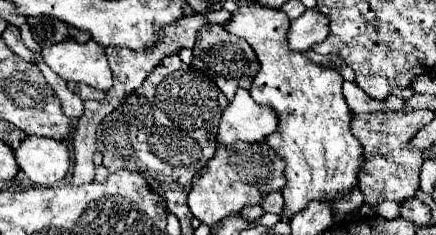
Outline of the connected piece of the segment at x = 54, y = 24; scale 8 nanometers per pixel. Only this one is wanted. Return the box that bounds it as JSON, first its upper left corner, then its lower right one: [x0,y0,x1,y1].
[26,16,90,46]

